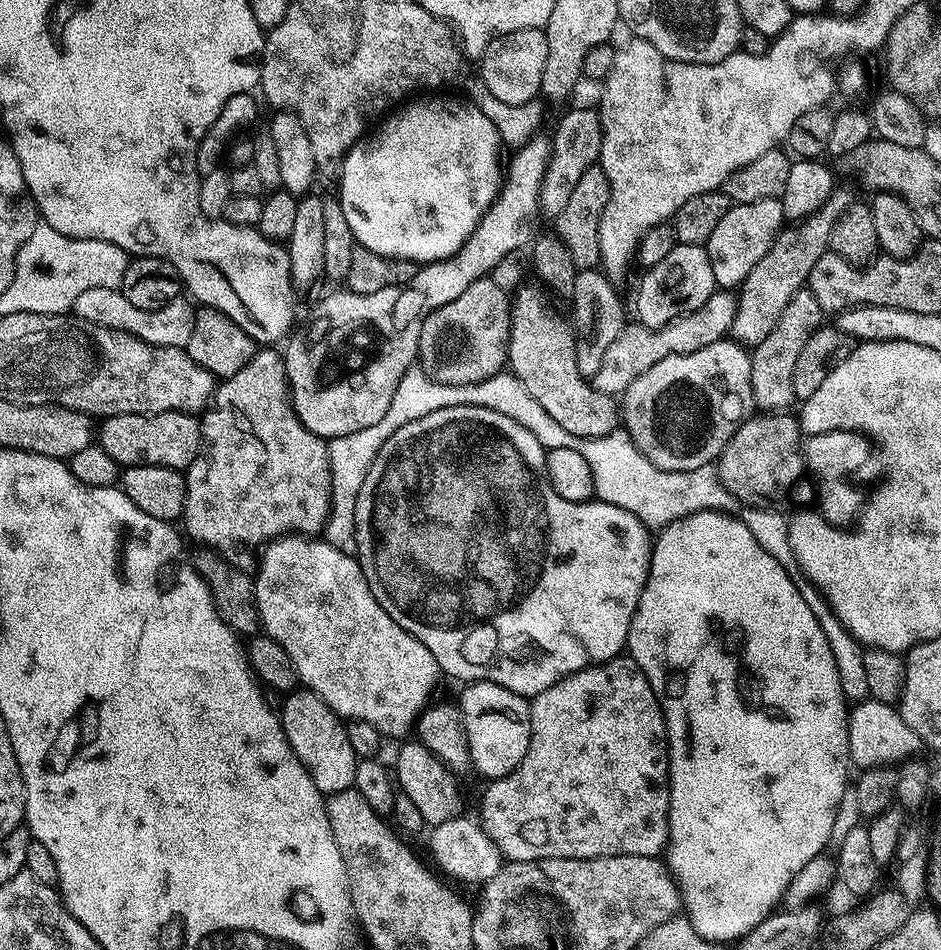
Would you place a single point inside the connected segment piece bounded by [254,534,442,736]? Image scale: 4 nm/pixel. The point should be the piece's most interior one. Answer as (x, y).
(314, 600)

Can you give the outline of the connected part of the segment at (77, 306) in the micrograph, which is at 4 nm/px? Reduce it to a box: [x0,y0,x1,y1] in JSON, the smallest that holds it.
[72,288,196,349]

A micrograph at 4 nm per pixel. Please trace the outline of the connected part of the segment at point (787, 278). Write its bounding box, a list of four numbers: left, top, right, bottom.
[731,187,854,346]

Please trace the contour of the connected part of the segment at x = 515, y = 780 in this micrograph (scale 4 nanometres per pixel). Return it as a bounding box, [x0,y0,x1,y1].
[479,654,670,862]

